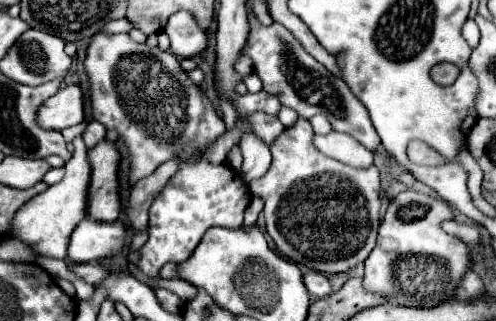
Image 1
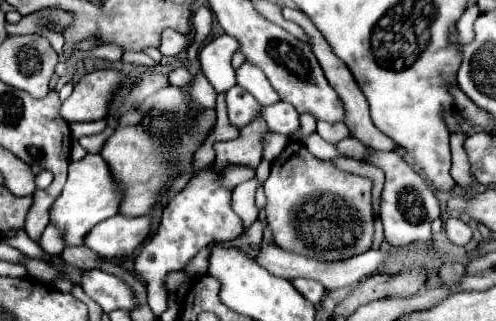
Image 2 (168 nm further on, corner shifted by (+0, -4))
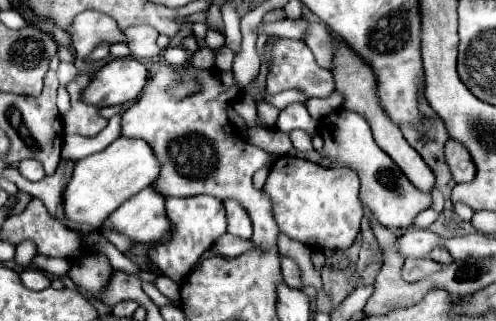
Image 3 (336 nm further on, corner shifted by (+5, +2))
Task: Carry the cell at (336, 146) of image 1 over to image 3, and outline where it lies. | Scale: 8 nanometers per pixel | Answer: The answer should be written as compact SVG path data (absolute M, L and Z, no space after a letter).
M291 130L291 132L289 132L289 138L291 138L291 142L293 142L293 146L295 146L297 150L313 150L313 146L311 146L311 136L305 134L305 130Z

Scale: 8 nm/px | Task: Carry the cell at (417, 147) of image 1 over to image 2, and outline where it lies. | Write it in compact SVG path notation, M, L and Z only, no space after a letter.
M456 132L450 138L450 146L452 146L452 168L450 174L454 178L454 182L462 188L468 188L472 184L476 184L474 176L470 176L470 162L466 160L466 150L464 150L464 142L466 142L466 134Z

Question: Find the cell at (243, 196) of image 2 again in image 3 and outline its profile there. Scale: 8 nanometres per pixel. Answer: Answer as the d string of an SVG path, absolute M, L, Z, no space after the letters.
M231 200L231 202L225 202L225 210L227 210L227 232L237 238L249 240L253 234L253 228L245 208L239 202Z

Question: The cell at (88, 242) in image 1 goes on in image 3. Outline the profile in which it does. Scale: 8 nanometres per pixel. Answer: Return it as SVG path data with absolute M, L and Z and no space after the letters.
M147 186L125 204L121 204L115 214L103 222L101 228L121 232L143 244L165 242L171 238L171 224L165 212L165 196L155 186Z

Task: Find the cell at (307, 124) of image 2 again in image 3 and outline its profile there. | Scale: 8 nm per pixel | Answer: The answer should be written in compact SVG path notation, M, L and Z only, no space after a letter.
M333 92L333 94L331 94L331 96L327 96L327 98L309 98L305 106L307 106L307 110L309 110L311 118L321 120L321 118L323 118L323 116L327 116L329 112L337 110L341 104L343 104L341 94Z

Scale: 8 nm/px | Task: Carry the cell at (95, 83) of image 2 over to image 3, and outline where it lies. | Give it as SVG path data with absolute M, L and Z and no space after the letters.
M117 58L105 64L83 92L83 100L97 106L119 106L137 100L149 78L147 68L135 58Z

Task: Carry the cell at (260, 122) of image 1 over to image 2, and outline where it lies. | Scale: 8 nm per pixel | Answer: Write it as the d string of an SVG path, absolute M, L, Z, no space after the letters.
M268 132L268 134L264 136L264 140L262 140L262 146L264 146L262 158L268 160L268 162L272 162L272 160L278 156L278 152L284 150L286 144L288 144L286 136L278 136L278 134L274 134L274 132Z

